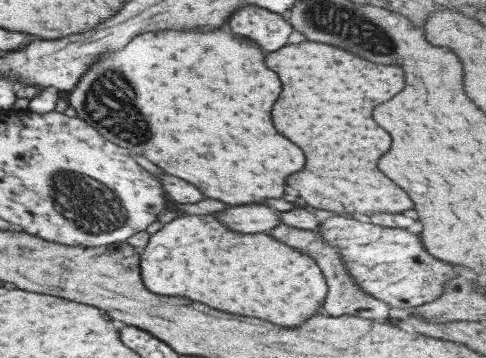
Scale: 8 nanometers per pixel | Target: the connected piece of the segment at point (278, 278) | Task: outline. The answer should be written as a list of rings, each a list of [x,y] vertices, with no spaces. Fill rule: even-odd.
[[[181,216],[163,224],[161,230],[150,234],[143,253],[138,256],[141,280],[153,294],[185,296],[215,310],[253,316],[279,326],[303,324],[326,297],[324,276],[312,258],[289,250],[289,246],[281,246],[281,242],[265,234],[237,234],[225,230],[213,216]]]

